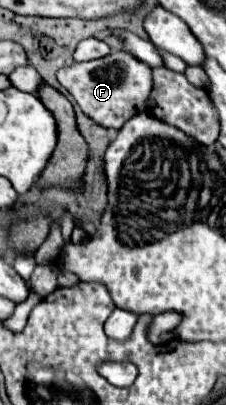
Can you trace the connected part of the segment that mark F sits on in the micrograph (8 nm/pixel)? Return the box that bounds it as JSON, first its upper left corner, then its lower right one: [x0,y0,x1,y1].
[57,51,153,129]

